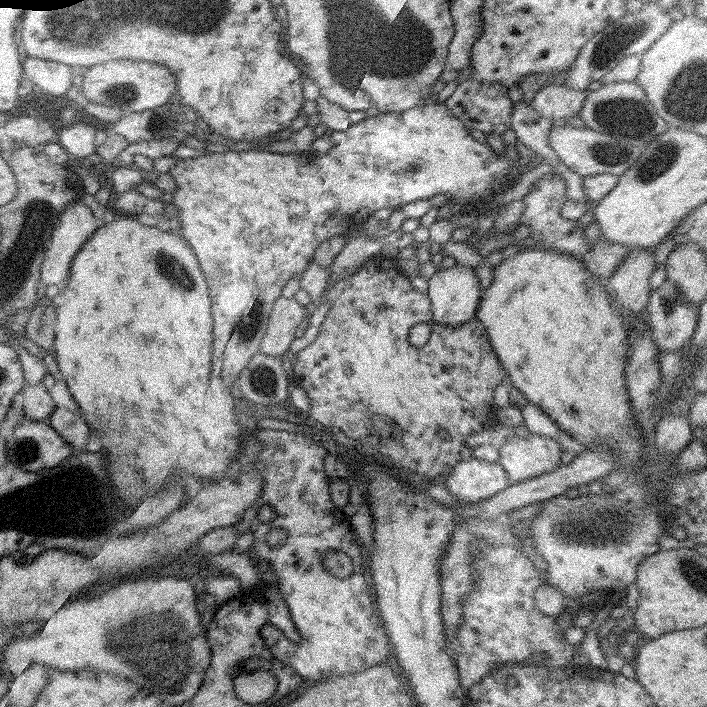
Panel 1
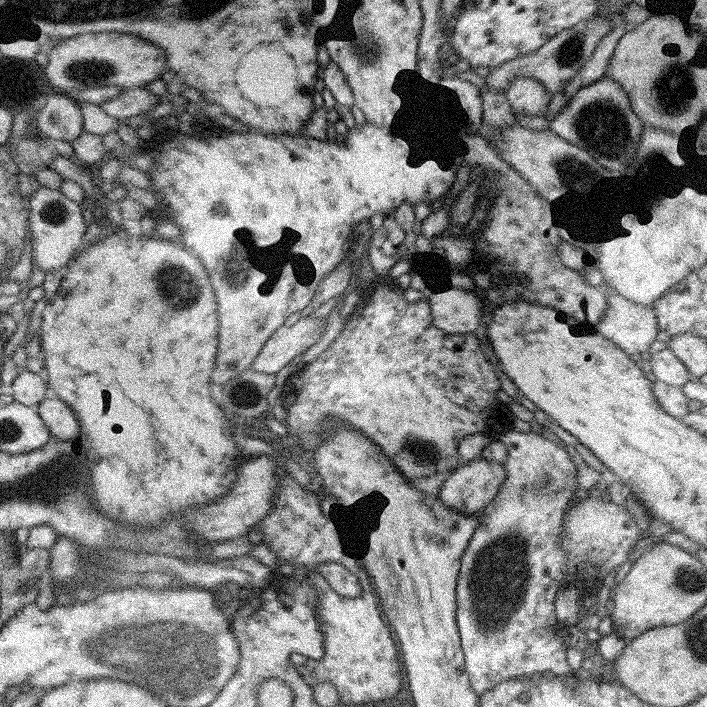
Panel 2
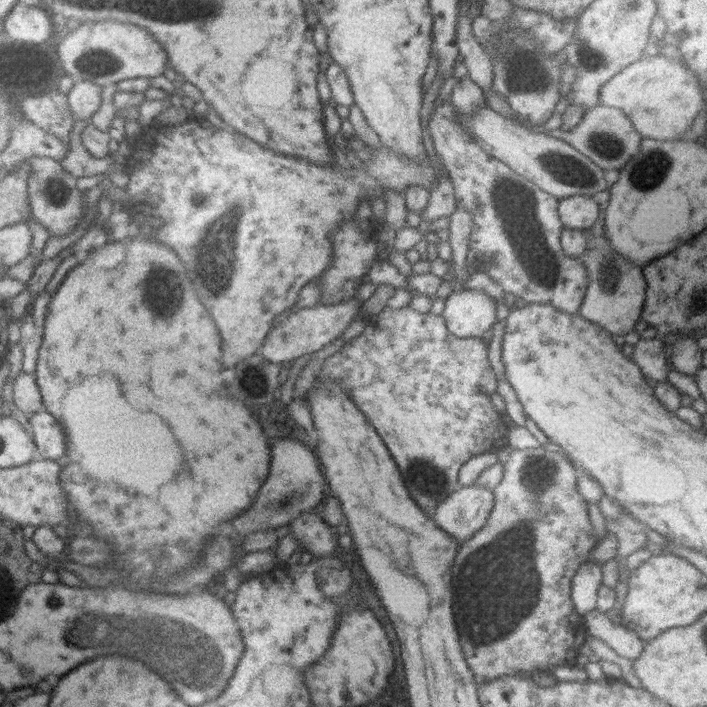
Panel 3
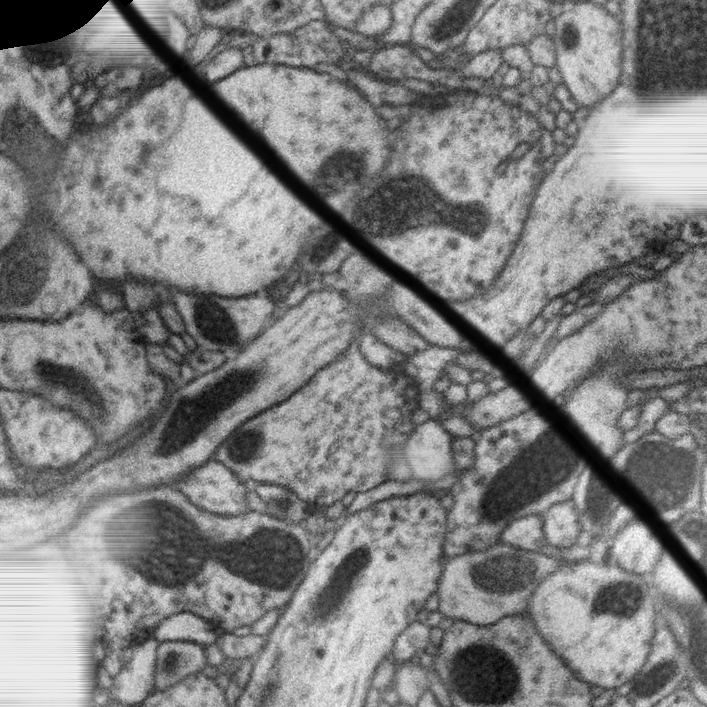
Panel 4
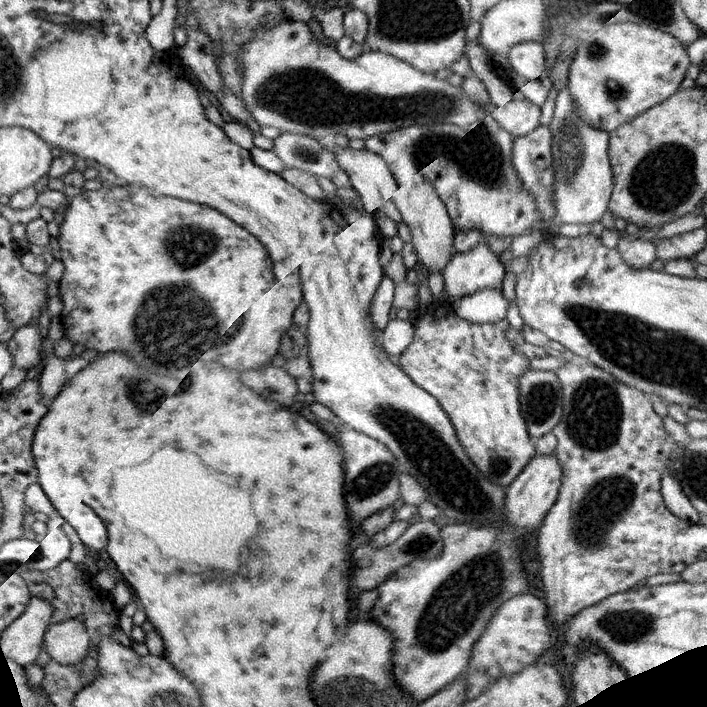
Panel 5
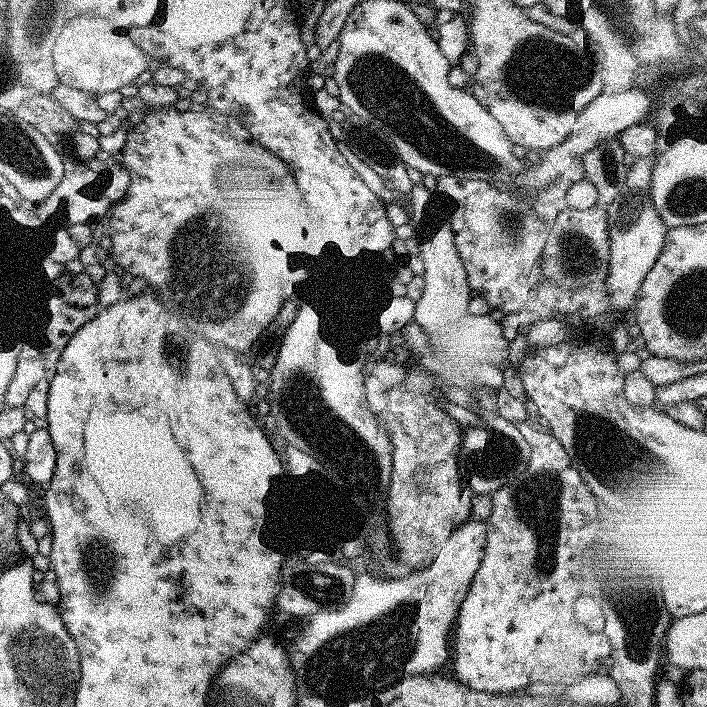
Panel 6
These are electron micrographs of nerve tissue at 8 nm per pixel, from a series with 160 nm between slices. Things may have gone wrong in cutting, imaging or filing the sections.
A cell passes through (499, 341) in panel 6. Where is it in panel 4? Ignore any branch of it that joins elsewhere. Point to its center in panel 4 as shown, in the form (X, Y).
(427, 451)

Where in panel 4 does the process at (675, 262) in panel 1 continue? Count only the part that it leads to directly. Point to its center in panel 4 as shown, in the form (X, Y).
(409, 682)

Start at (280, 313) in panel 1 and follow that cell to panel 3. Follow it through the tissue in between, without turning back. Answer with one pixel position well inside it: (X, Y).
(307, 331)

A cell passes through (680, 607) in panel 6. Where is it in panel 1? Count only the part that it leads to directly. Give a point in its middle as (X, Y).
(681, 587)

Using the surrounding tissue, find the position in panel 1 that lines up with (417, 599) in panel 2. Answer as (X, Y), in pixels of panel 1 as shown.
(408, 582)

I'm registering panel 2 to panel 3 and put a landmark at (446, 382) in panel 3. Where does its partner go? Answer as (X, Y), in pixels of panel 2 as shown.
(439, 368)

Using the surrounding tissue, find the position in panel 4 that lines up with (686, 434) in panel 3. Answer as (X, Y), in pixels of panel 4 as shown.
(353, 693)

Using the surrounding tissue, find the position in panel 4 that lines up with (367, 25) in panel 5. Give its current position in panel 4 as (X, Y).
(656, 435)

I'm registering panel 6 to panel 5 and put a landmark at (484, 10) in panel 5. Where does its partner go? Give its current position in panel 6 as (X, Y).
(611, 84)

